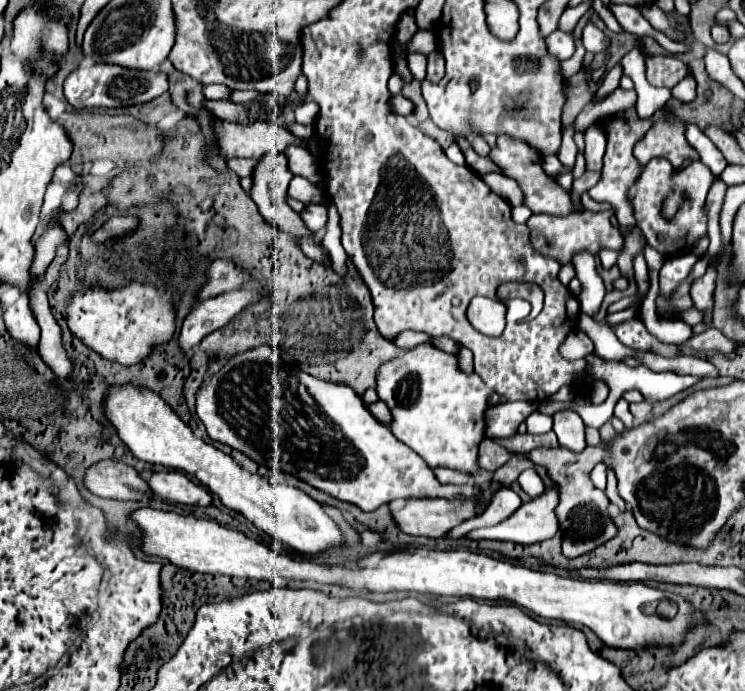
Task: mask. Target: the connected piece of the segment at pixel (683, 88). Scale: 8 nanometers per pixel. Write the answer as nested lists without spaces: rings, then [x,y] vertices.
[[[690,73],[686,79],[682,79],[674,89],[672,89],[672,95],[680,101],[692,101],[696,97],[696,79],[694,75]]]

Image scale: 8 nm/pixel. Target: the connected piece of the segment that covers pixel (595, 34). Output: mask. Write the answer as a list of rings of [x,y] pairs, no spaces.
[[[588,23],[584,27],[584,33],[582,33],[582,45],[586,51],[590,53],[596,53],[596,51],[606,51],[608,47],[608,37],[594,25],[594,23]]]

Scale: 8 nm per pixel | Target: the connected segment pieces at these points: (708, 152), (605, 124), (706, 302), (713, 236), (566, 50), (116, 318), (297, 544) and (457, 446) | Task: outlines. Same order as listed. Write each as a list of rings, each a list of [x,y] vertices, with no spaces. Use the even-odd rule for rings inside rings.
[[[682,121],[684,123],[684,135],[686,135],[686,139],[688,139],[688,143],[700,153],[700,161],[712,171],[712,175],[714,177],[720,177],[720,173],[724,171],[724,167],[728,165],[726,163],[726,159],[722,157],[722,153],[716,149],[716,145],[698,129],[698,125],[694,125],[694,123],[686,123],[686,121]]]
[[[628,107],[628,109],[622,109],[606,119],[600,121],[600,127],[608,139],[608,147],[606,147],[606,155],[603,159],[603,168],[601,172],[600,181],[588,191],[588,195],[594,199],[594,201],[608,201],[616,207],[616,217],[618,217],[618,227],[620,231],[630,231],[632,227],[636,227],[636,219],[634,219],[634,213],[632,213],[632,203],[628,199],[628,189],[636,183],[636,179],[640,177],[642,173],[642,165],[638,165],[638,159],[634,157],[634,145],[644,139],[644,135],[652,129],[652,125],[666,117],[670,123],[678,121],[674,115],[666,113],[664,109],[658,109],[652,117],[648,119],[642,119],[638,117],[636,113],[636,107]]]
[[[708,266],[708,271],[704,277],[698,279],[698,283],[694,283],[692,287],[692,299],[694,303],[698,303],[698,307],[704,311],[708,307],[712,307],[712,291],[714,291],[714,283],[716,283],[717,268]]]
[[[716,179],[710,187],[708,193],[708,237],[710,237],[710,247],[706,251],[706,255],[718,255],[722,251],[722,231],[720,231],[720,211],[724,205],[724,195],[726,195],[728,185],[722,179]]]
[[[556,29],[548,39],[546,39],[546,47],[550,51],[552,57],[556,57],[558,61],[562,59],[570,59],[576,51],[576,39],[574,39],[574,31],[562,31]]]
[[[130,283],[124,289],[80,289],[68,303],[68,327],[104,359],[134,365],[148,357],[154,343],[170,341],[174,333],[176,295],[166,287]]]
[[[132,383],[112,385],[106,389],[104,397],[104,417],[112,423],[118,437],[134,457],[196,477],[210,493],[218,495],[224,507],[240,513],[244,519],[254,523],[254,527],[274,535],[284,545],[306,555],[318,555],[326,549],[344,545],[344,533],[326,515],[318,501],[298,487],[274,485],[268,477],[254,475],[236,465],[230,455],[196,437],[158,393],[150,389],[142,391],[142,387],[134,387]]]
[[[428,343],[418,345],[416,349],[406,351],[390,361],[384,361],[378,367],[376,391],[378,391],[378,397],[390,409],[390,415],[392,415],[390,431],[394,431],[394,437],[402,441],[406,447],[410,447],[414,453],[422,455],[422,459],[426,459],[426,465],[430,469],[448,467],[448,469],[468,473],[478,487],[488,487],[492,483],[494,473],[478,465],[478,445],[484,437],[484,411],[490,407],[488,405],[490,391],[486,389],[486,385],[476,373],[466,375],[458,369],[456,355],[448,355]]]

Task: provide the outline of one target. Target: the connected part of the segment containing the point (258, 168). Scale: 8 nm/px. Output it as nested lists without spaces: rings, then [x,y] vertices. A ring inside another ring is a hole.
[[[266,153],[262,155],[260,159],[256,159],[256,165],[254,165],[254,171],[252,171],[252,189],[250,189],[250,197],[252,201],[258,205],[260,213],[270,221],[274,223],[276,227],[280,227],[284,233],[292,235],[298,243],[298,247],[304,251],[306,257],[318,261],[322,267],[330,267],[328,265],[328,253],[324,249],[324,245],[314,237],[314,233],[304,225],[302,217],[286,203],[286,189],[288,189],[288,183],[292,179],[292,173],[288,169],[288,159],[284,153]]]

